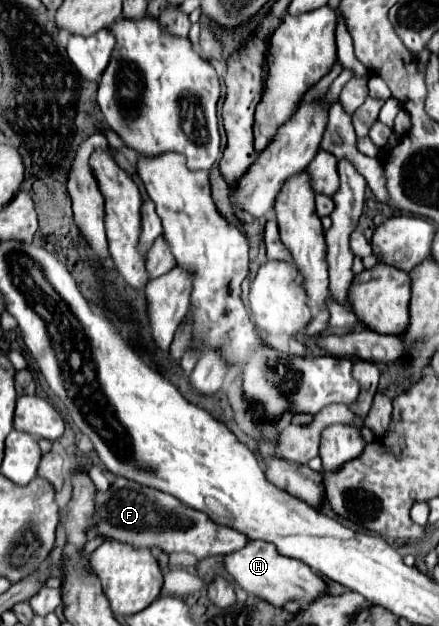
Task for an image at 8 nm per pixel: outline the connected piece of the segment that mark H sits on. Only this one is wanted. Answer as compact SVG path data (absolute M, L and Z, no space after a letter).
M251 541L243 549L225 555L223 565L235 587L247 591L253 597L265 599L267 603L273 603L275 607L281 607L289 599L301 599L309 603L317 599L317 595L323 595L325 591L323 579L313 569L309 569L305 563L297 559L279 555L277 549L265 541Z

